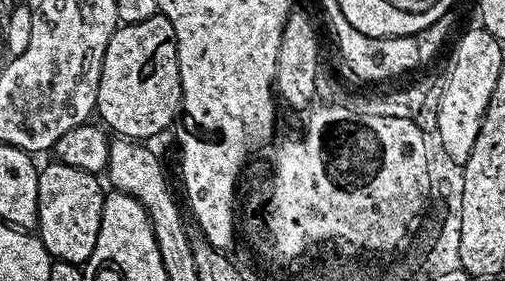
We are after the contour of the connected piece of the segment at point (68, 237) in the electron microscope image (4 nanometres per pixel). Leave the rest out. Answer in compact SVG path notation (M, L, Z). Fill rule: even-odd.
M49 161L39 168L38 177L38 237L48 250L53 260L62 263L83 265L88 262L90 253L94 253L94 241L98 241L98 229L102 225L102 205L106 194L105 188L100 188L100 179L86 173L82 169L74 169L74 165L66 165Z

